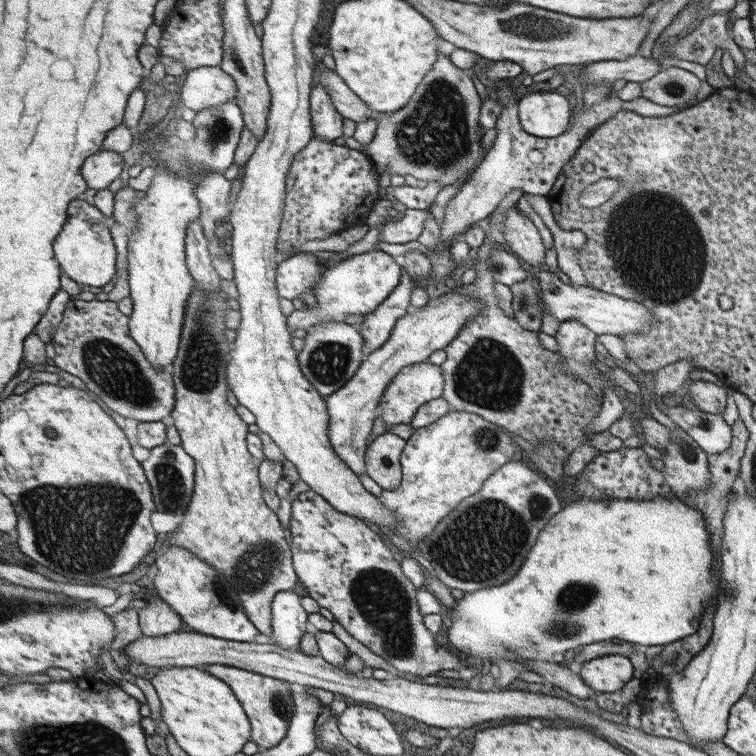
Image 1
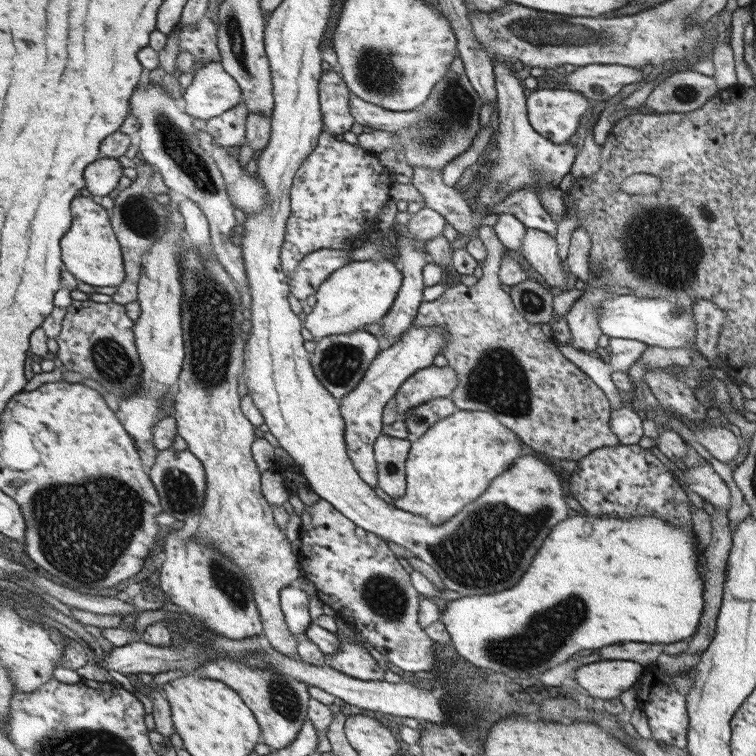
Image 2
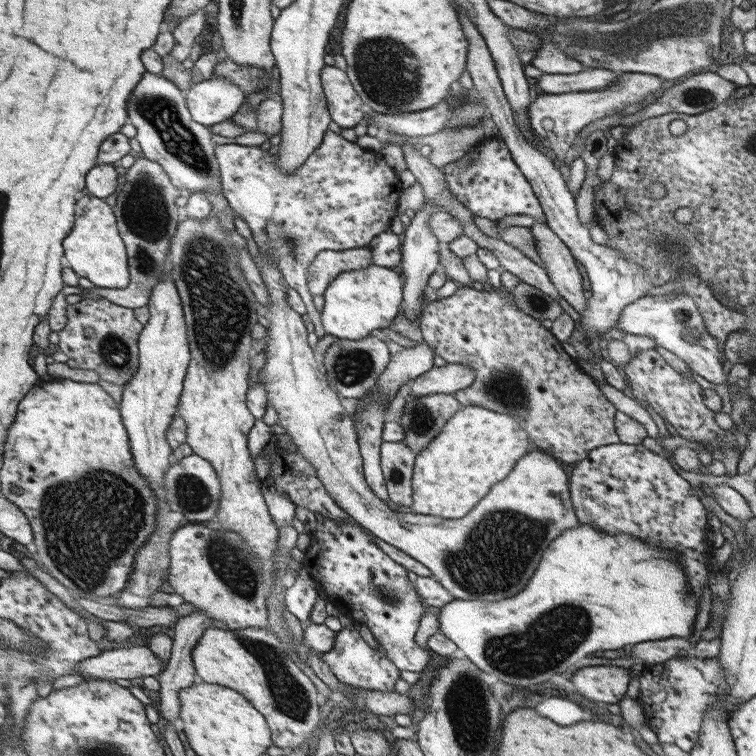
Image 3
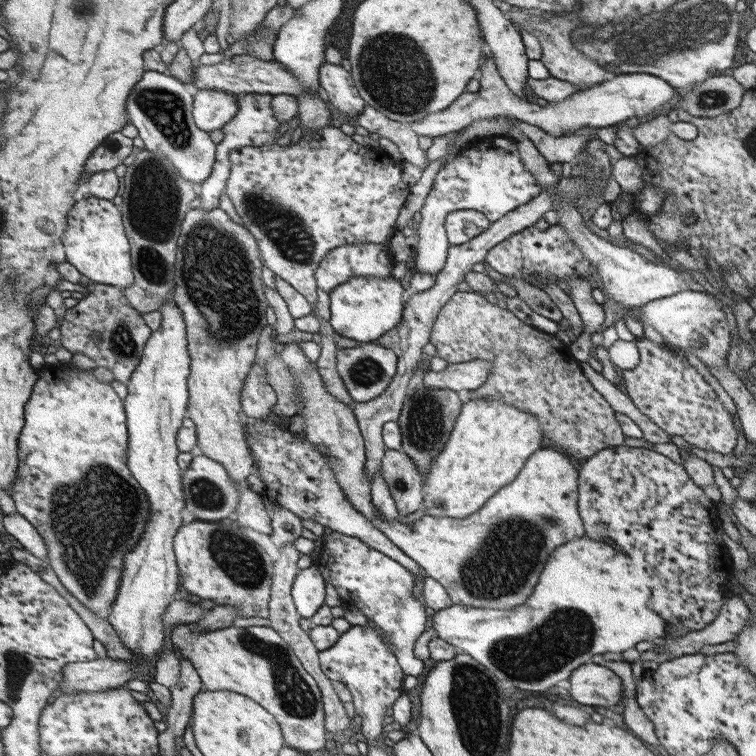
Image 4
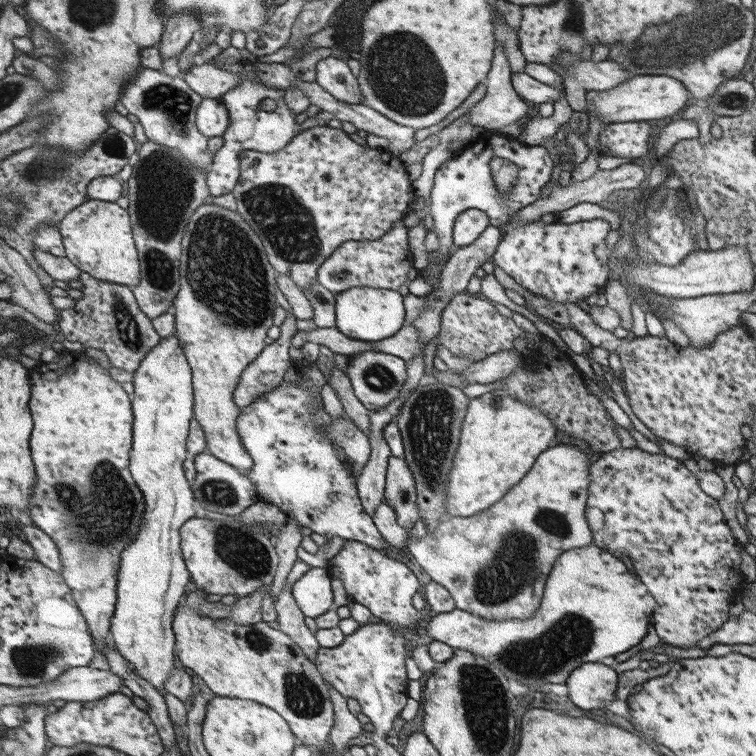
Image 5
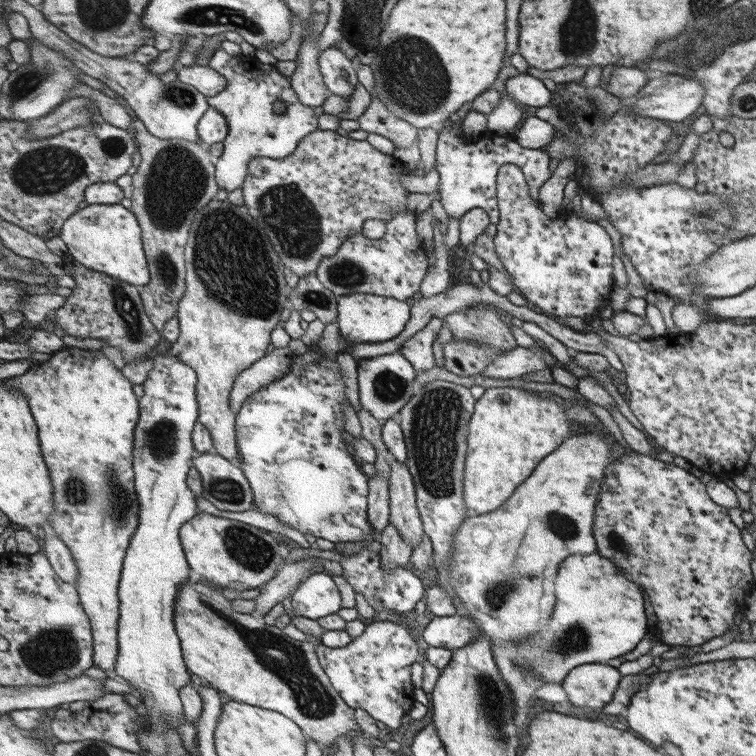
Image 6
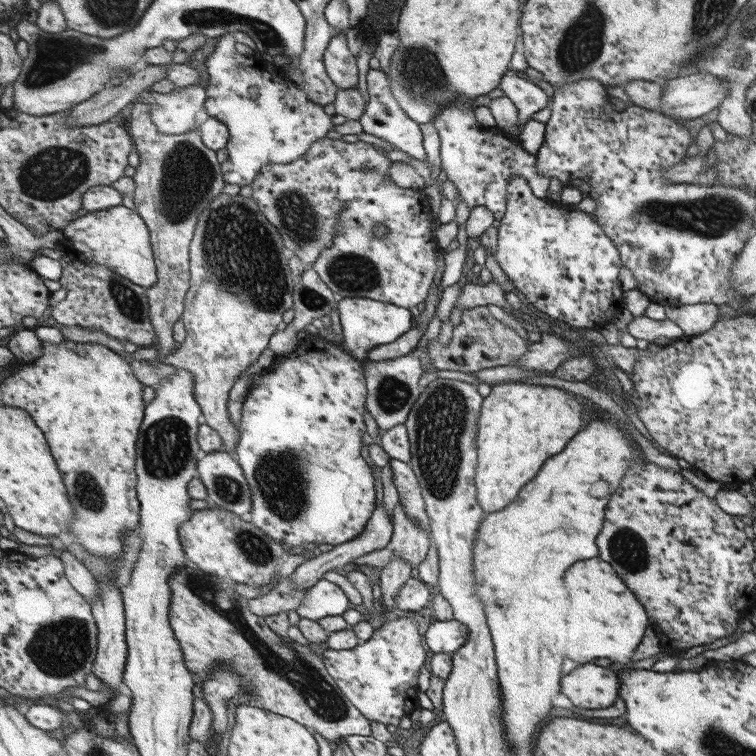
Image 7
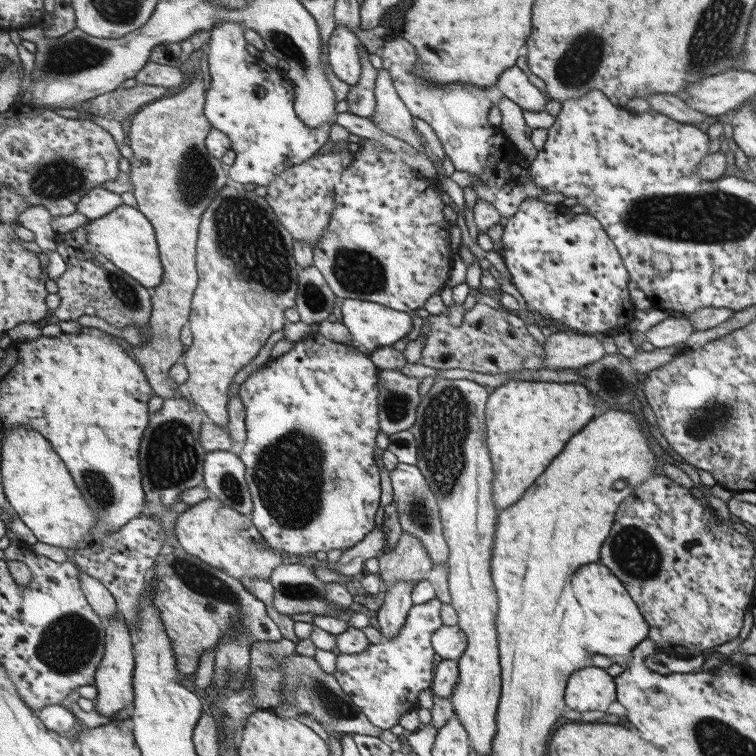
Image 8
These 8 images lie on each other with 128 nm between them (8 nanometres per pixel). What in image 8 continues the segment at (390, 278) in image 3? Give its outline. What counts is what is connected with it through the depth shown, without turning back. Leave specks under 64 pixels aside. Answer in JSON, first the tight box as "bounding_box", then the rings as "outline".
{"bounding_box":[341,299,412,355],"outline":[[[344,299],[341,311],[343,323],[352,335],[349,345],[368,355],[380,347],[393,347],[394,342],[402,340],[412,330],[412,317],[408,312],[400,312],[383,304],[367,300]]]}

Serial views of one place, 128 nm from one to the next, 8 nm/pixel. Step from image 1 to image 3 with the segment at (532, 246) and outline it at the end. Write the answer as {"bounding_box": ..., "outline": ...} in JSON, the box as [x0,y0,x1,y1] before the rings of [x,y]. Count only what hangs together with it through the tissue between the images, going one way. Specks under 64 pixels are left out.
{"bounding_box":[530,222,589,313],"outline":[[[534,222],[530,229],[545,271],[561,296],[568,301],[566,304],[570,304],[570,308],[578,313],[582,312],[589,300],[584,296],[582,274],[576,265],[576,257],[546,223]]]}

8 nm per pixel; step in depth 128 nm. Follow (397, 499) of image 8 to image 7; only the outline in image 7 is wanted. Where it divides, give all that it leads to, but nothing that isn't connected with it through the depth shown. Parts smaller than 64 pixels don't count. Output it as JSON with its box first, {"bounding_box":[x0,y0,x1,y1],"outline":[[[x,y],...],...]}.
{"bounding_box":[389,459,431,532],"outline":[[[392,459],[389,462],[392,469],[394,484],[399,492],[400,502],[409,517],[417,520],[417,523],[431,532],[430,519],[426,512],[426,503],[422,496],[422,489],[418,477],[414,474],[409,463]]]}

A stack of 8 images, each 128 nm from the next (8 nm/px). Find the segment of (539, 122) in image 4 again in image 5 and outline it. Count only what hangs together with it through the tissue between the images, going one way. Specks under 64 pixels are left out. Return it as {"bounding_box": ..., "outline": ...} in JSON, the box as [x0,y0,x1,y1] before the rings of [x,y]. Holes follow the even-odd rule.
{"bounding_box":[462,47,690,134],"outline":[[[498,47],[497,52],[495,52],[493,68],[490,70],[486,86],[484,99],[462,116],[466,117],[472,126],[481,127],[485,134],[492,134],[494,131],[508,127],[510,124],[514,124],[516,120],[530,114],[528,112],[530,110],[529,102],[524,101],[512,86],[512,69],[510,69],[509,58],[504,47]],[[664,75],[634,76],[616,88],[598,93],[592,105],[596,110],[596,116],[605,125],[612,125],[612,122],[640,122],[676,116],[680,110],[686,109],[686,102],[690,96],[682,81]]]}

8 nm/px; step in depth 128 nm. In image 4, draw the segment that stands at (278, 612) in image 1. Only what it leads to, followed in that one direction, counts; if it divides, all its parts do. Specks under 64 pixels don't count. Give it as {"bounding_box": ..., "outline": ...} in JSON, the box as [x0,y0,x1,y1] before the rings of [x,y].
{"bounding_box":[293,565,326,618],"outline":[[[314,565],[303,570],[296,580],[293,595],[303,618],[314,616],[326,598],[326,582],[321,570]]]}

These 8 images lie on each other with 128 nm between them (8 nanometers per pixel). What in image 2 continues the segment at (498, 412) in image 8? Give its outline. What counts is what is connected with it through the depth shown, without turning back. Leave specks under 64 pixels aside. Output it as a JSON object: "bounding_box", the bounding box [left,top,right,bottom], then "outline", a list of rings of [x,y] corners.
{"bounding_box":[394,409,522,524],"outline":[[[458,409],[458,412],[453,412],[452,415],[433,424],[421,438],[413,440],[405,467],[407,490],[404,496],[394,499],[394,506],[426,518],[430,524],[442,524],[458,515],[466,504],[482,496],[497,476],[509,470],[518,456],[522,456],[522,442],[517,433],[506,424],[502,424],[492,413]]]}

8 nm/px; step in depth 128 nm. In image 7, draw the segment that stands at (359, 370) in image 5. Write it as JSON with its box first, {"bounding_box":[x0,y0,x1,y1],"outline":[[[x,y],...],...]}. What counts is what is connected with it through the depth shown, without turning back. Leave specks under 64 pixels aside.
{"bounding_box":[365,316,442,430],"outline":[[[435,316],[433,322],[428,322],[422,340],[410,354],[388,360],[367,361],[365,368],[367,391],[369,392],[367,407],[380,429],[390,430],[399,424],[405,424],[406,419],[409,418],[415,402],[421,396],[420,390],[418,390],[418,382],[420,382],[420,376],[422,376],[422,353],[427,353],[426,348],[428,348],[430,342],[437,338],[441,323],[442,321],[438,316]]]}

